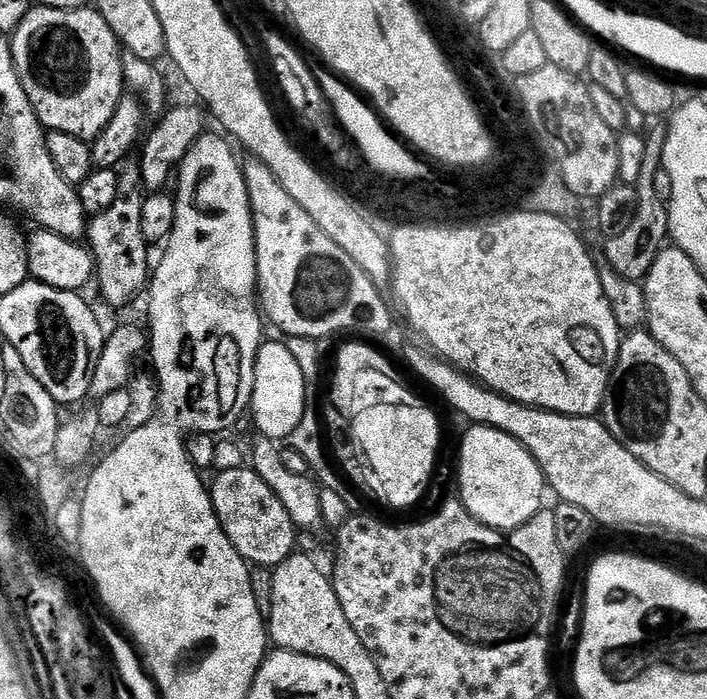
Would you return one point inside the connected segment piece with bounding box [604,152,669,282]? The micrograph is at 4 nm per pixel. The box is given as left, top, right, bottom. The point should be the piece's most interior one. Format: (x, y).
(630, 254)

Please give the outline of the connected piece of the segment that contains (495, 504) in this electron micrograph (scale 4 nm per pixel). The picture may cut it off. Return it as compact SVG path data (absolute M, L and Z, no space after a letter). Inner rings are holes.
M476 426L464 436L460 444L460 496L459 503L463 504L468 513L481 526L492 529L493 532L507 534L517 532L526 526L545 507L544 492L546 481L538 462L526 451L513 436L508 436L496 428Z

